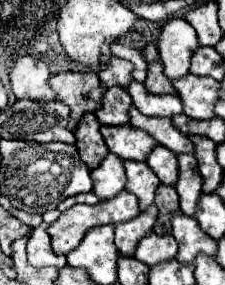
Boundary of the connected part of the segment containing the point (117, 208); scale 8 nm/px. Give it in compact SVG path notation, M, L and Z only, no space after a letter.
M124 189L124 191L120 191L120 195L116 195L112 199L106 199L106 201L100 201L98 205L74 205L74 207L70 207L46 231L52 237L52 249L54 249L54 253L68 255L72 249L76 249L80 245L80 241L82 241L82 237L86 235L88 229L92 229L96 225L108 225L108 223L116 225L116 223L124 223L124 221L134 219L138 213L140 213L140 209L138 209L136 195L132 195L132 193L128 193Z

